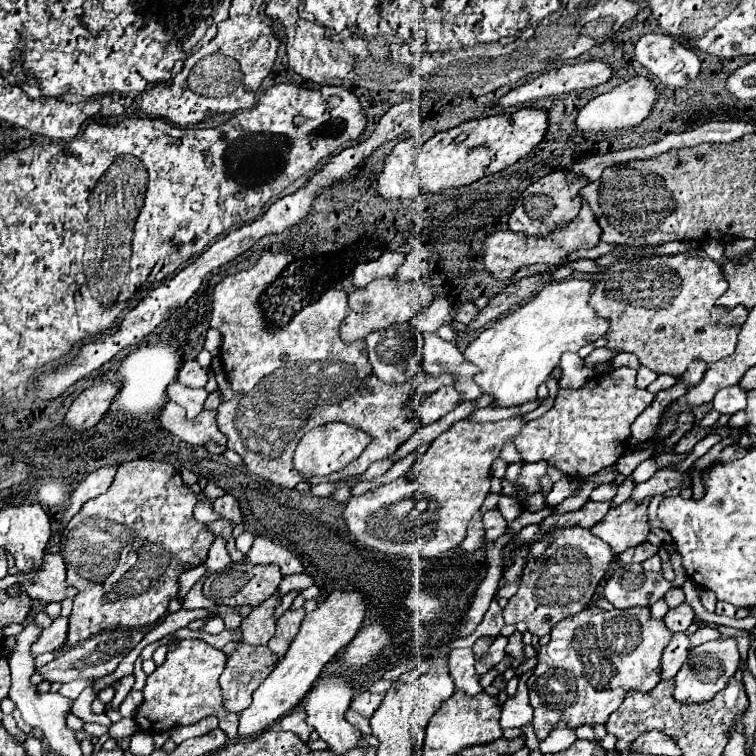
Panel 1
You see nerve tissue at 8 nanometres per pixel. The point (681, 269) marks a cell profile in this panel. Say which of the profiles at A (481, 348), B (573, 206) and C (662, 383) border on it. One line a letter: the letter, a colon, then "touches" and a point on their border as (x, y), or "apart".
A: touches (596, 312)
B: apart
C: touches (668, 374)

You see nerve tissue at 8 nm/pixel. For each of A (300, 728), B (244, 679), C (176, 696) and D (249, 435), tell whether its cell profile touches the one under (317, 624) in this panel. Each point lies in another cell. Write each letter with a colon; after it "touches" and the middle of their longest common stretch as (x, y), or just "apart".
A: touches (286, 713)
B: touches (258, 686)
C: touches (238, 724)
D: apart

